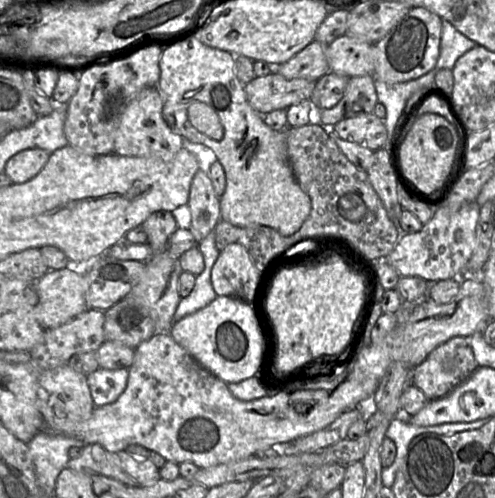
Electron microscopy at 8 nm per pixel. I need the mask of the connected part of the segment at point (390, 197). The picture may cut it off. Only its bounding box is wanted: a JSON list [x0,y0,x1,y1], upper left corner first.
[367,148,403,228]

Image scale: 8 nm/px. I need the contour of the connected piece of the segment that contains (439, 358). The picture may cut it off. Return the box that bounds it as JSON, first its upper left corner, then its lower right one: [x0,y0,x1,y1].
[411,337,479,400]

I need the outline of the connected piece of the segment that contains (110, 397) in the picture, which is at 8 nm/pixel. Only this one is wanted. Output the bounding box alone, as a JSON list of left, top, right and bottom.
[87,368,128,406]

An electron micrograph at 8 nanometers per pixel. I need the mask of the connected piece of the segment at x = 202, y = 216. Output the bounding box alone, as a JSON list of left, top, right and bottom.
[187,169,221,243]

